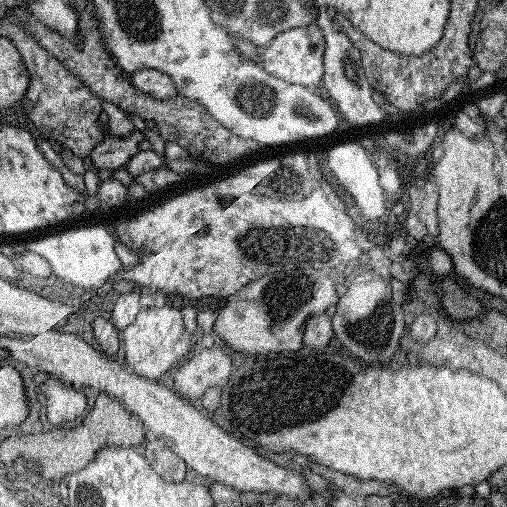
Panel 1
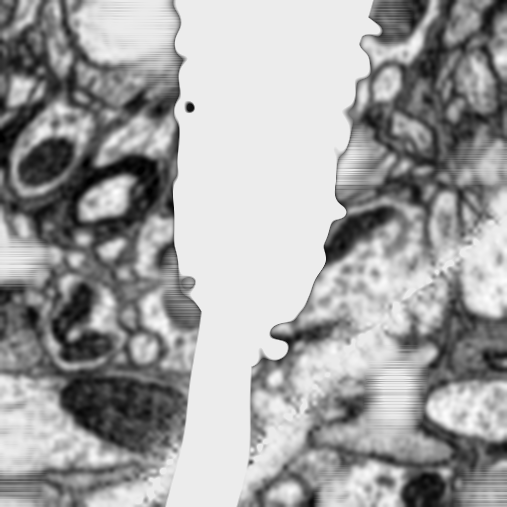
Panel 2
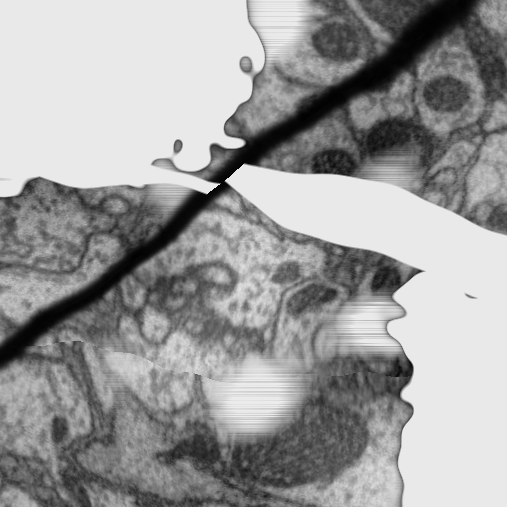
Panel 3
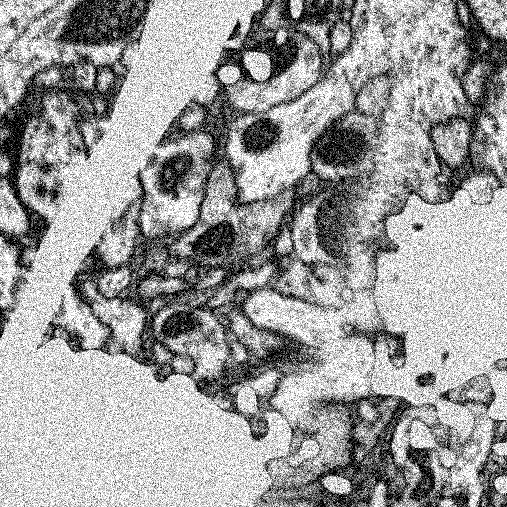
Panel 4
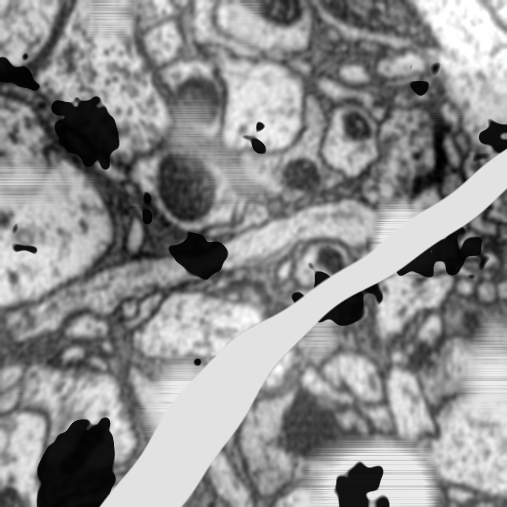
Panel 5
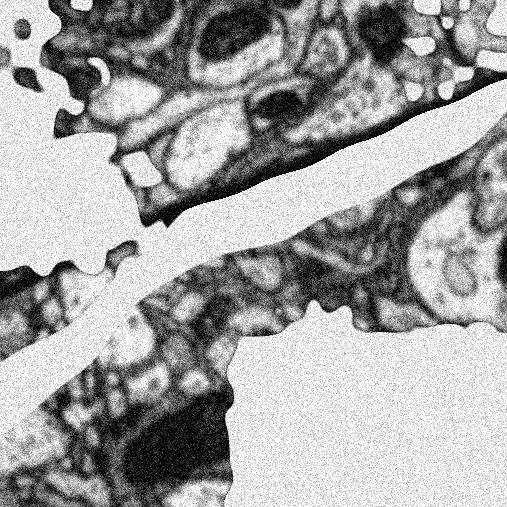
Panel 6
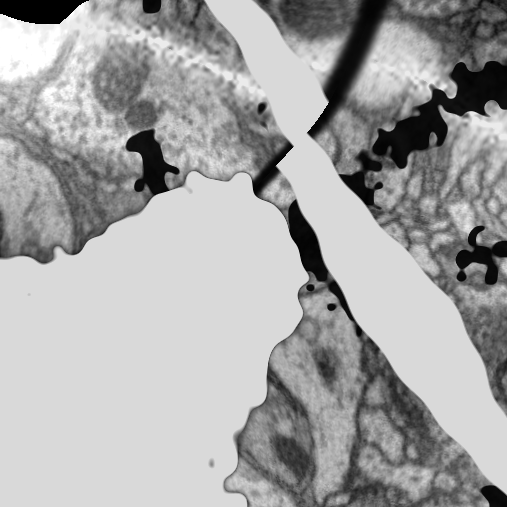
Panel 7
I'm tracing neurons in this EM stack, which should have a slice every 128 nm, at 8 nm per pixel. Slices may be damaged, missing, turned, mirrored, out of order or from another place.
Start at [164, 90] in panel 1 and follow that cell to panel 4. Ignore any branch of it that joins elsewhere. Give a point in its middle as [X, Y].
[374, 98]

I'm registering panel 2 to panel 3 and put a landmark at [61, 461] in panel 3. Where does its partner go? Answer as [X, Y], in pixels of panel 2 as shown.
[441, 457]

